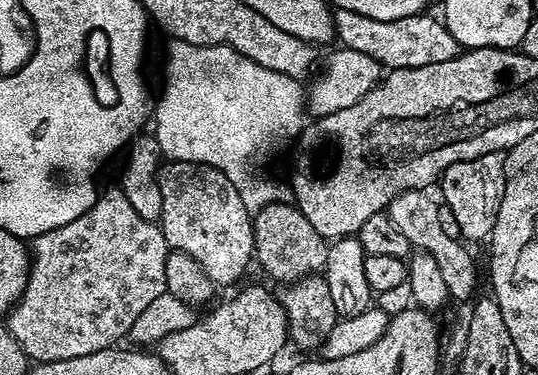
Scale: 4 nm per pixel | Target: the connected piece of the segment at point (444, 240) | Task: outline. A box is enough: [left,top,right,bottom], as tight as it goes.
[388,189,468,300]

